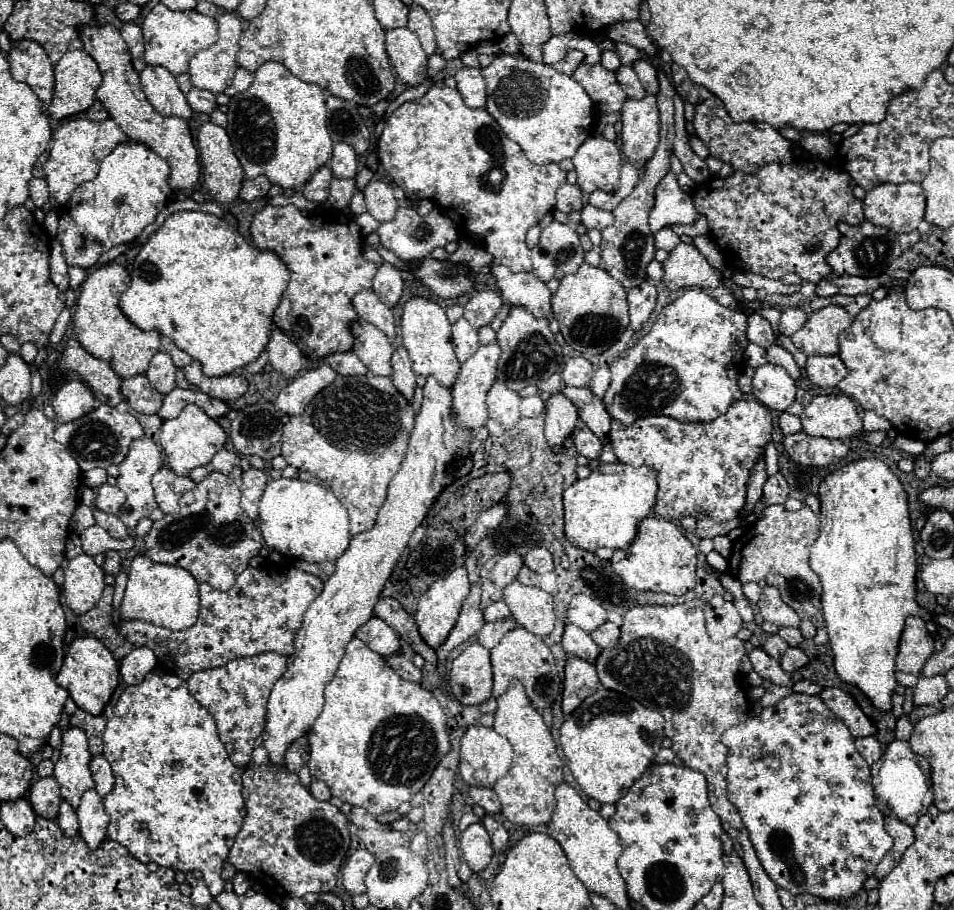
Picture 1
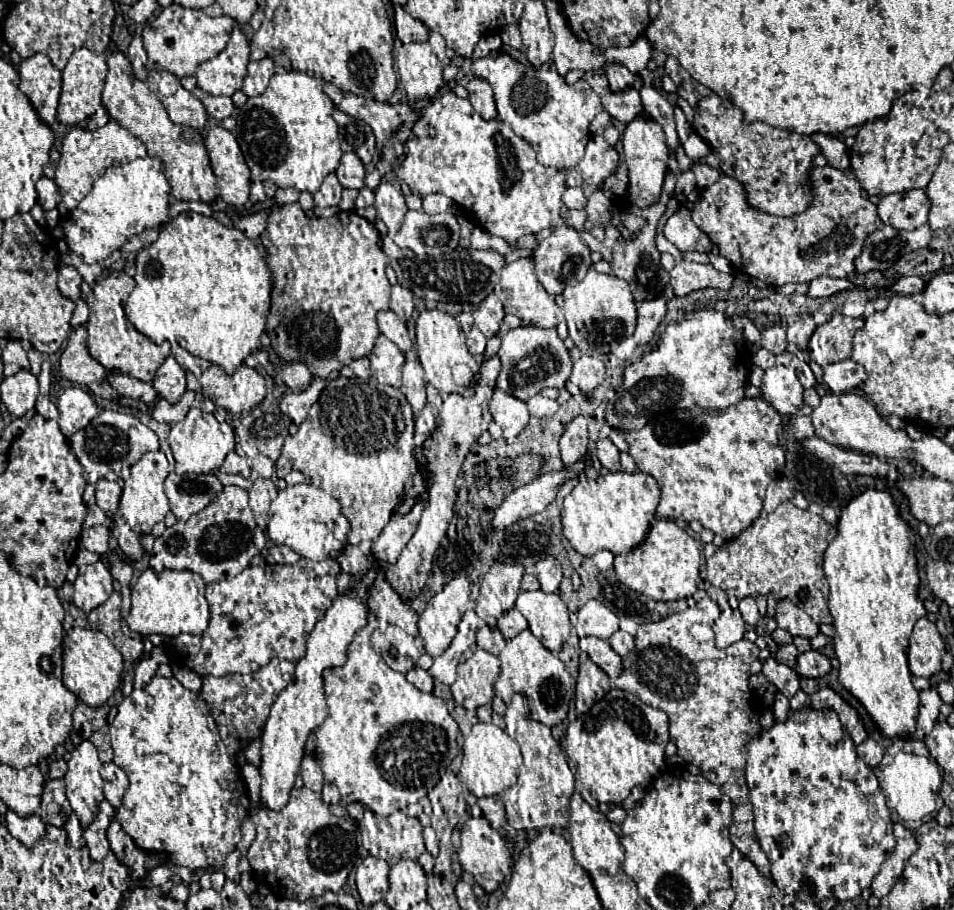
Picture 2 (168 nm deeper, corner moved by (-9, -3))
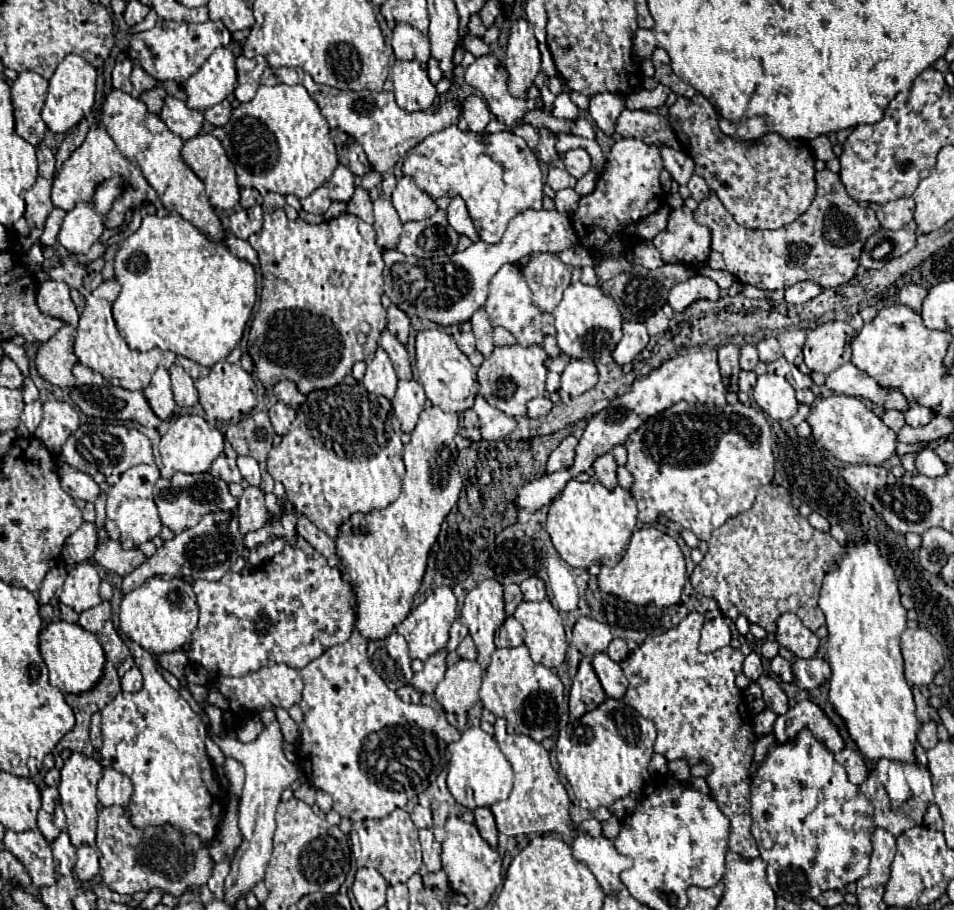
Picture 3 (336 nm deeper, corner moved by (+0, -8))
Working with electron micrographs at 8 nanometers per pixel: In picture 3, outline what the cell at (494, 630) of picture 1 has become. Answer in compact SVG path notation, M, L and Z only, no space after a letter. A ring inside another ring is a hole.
M470 635L468 637L464 637L464 641L458 645L458 655L462 657L462 659L468 659L468 661L476 661L478 659L478 649L474 647L474 641L470 639Z

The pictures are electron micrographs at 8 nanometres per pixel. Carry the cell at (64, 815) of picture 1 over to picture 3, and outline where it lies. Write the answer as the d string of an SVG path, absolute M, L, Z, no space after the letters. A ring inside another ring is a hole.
M62 831L62 833L54 839L52 851L54 851L56 869L58 869L62 875L72 873L72 871L74 871L74 865L76 865L76 847L70 843L68 831Z

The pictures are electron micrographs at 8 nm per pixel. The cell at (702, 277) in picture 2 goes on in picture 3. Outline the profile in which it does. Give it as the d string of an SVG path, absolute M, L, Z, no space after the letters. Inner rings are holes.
M692 275L690 279L676 283L668 295L668 303L674 311L684 311L692 301L698 301L698 299L718 301L720 287L704 275Z

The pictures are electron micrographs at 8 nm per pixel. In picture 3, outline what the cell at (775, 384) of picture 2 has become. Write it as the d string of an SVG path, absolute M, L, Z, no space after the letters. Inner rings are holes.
M774 373L758 377L754 385L754 399L774 421L790 419L798 409L792 385Z

